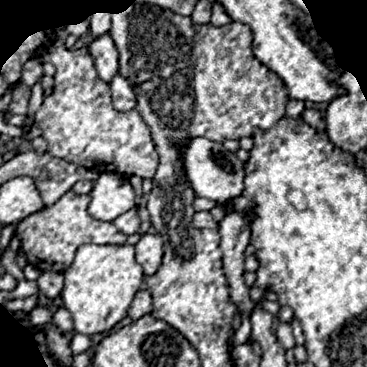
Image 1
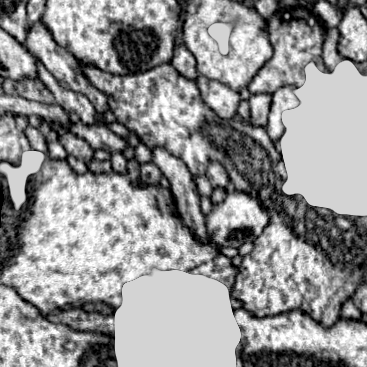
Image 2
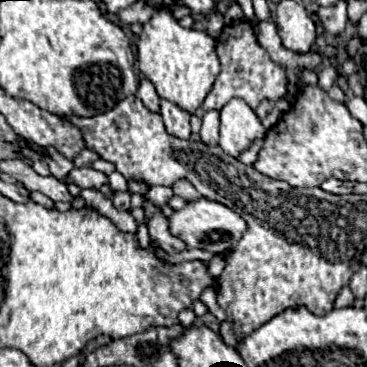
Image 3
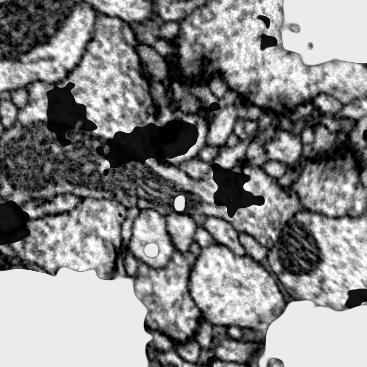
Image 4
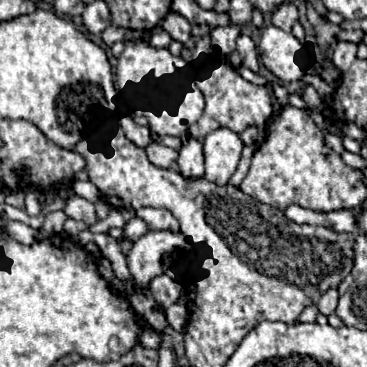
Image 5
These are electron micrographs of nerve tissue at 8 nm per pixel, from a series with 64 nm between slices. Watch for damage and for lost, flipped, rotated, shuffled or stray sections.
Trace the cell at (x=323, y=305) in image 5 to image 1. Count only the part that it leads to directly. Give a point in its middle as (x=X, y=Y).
(x=203, y=12)

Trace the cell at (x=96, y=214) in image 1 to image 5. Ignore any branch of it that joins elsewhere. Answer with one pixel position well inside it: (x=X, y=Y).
(x=223, y=150)

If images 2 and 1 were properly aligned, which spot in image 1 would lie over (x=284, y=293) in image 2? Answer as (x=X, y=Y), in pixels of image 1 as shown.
(x=251, y=80)

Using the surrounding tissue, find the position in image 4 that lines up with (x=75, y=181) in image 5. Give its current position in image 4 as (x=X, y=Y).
(x=282, y=172)

